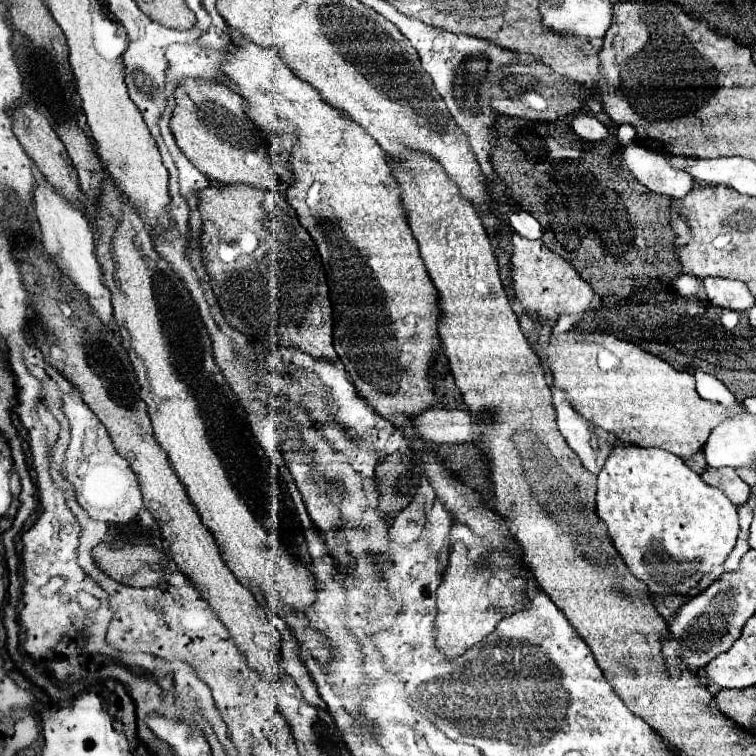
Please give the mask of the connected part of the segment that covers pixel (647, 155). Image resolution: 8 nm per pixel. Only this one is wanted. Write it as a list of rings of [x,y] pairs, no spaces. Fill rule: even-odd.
[[[630,143],[624,147],[624,167],[650,191],[670,195],[674,199],[684,197],[694,185],[694,177],[690,177],[690,173],[676,169],[670,165],[666,155],[640,143]]]

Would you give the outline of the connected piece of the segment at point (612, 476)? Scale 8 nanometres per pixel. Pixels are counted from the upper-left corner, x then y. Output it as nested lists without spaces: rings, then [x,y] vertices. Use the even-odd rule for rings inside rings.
[[[636,445],[612,449],[608,455],[598,473],[596,513],[606,521],[614,547],[634,577],[644,581],[650,593],[660,595],[688,593],[702,575],[720,569],[740,532],[736,507],[724,493],[706,485],[680,457]],[[676,563],[690,565],[680,579],[672,579],[670,565]]]

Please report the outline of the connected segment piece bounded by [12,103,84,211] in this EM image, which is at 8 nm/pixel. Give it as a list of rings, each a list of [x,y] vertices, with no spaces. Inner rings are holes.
[[[22,103],[20,107],[14,109],[12,119],[14,119],[14,135],[18,137],[20,145],[22,145],[24,151],[28,153],[28,157],[34,161],[36,169],[46,177],[46,181],[48,181],[60,195],[64,195],[64,199],[68,199],[74,207],[78,207],[78,209],[84,211],[82,201],[80,201],[82,191],[78,189],[78,173],[76,173],[72,161],[70,161],[70,157],[68,157],[68,153],[66,153],[66,149],[64,149],[60,137],[54,133],[50,121],[46,119],[46,115],[40,113],[40,111],[36,111],[36,109],[32,109],[28,103]]]

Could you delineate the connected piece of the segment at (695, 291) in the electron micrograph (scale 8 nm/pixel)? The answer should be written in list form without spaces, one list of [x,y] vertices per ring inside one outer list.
[[[682,273],[678,279],[676,279],[676,291],[680,295],[686,295],[686,297],[698,297],[698,299],[706,299],[706,293],[704,293],[704,285],[698,277],[694,275],[688,275],[688,273]]]

